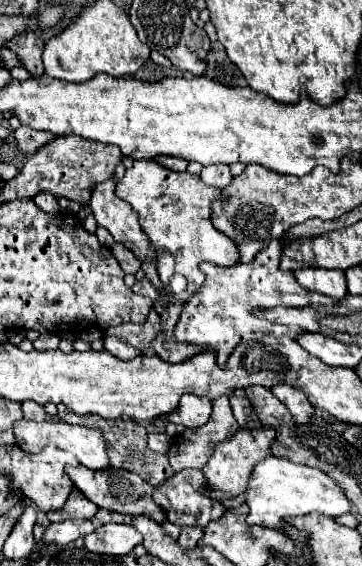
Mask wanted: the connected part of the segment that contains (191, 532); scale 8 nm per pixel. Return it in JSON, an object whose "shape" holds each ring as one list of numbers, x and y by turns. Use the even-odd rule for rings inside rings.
{"shape":[[186,525,186,527,182,527,182,531,180,531,178,543,180,543,182,547,186,547,186,549,192,549,192,547,196,547,196,543,198,543,200,537,202,537,202,527]]}

